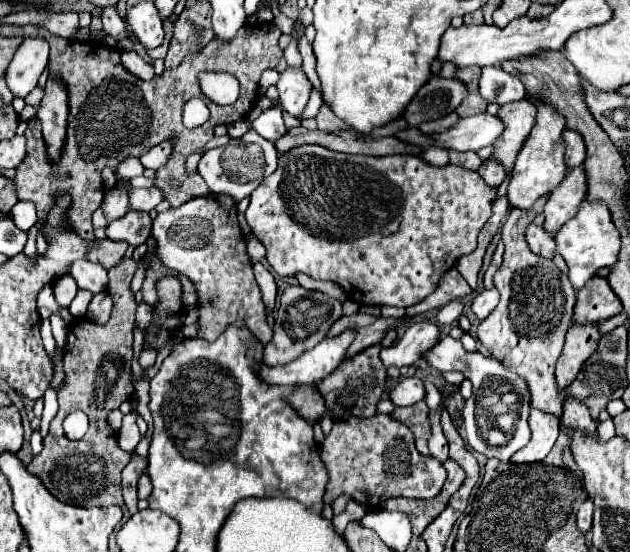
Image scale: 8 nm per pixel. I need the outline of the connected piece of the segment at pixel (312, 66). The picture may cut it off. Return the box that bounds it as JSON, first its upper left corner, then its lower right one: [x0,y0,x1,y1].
[298,23,321,93]

